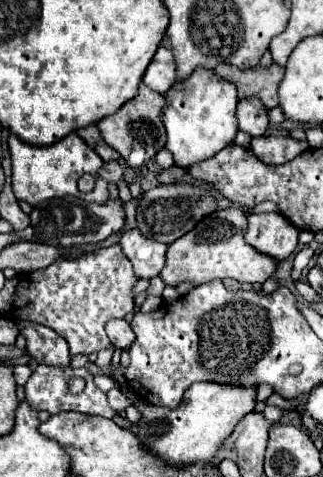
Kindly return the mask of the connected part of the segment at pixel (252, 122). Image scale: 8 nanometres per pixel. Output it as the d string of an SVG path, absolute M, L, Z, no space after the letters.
M248 97L248 99L240 101L240 105L238 105L240 131L250 133L252 137L260 137L268 129L268 123L270 123L268 109L262 105L262 101L258 97Z

